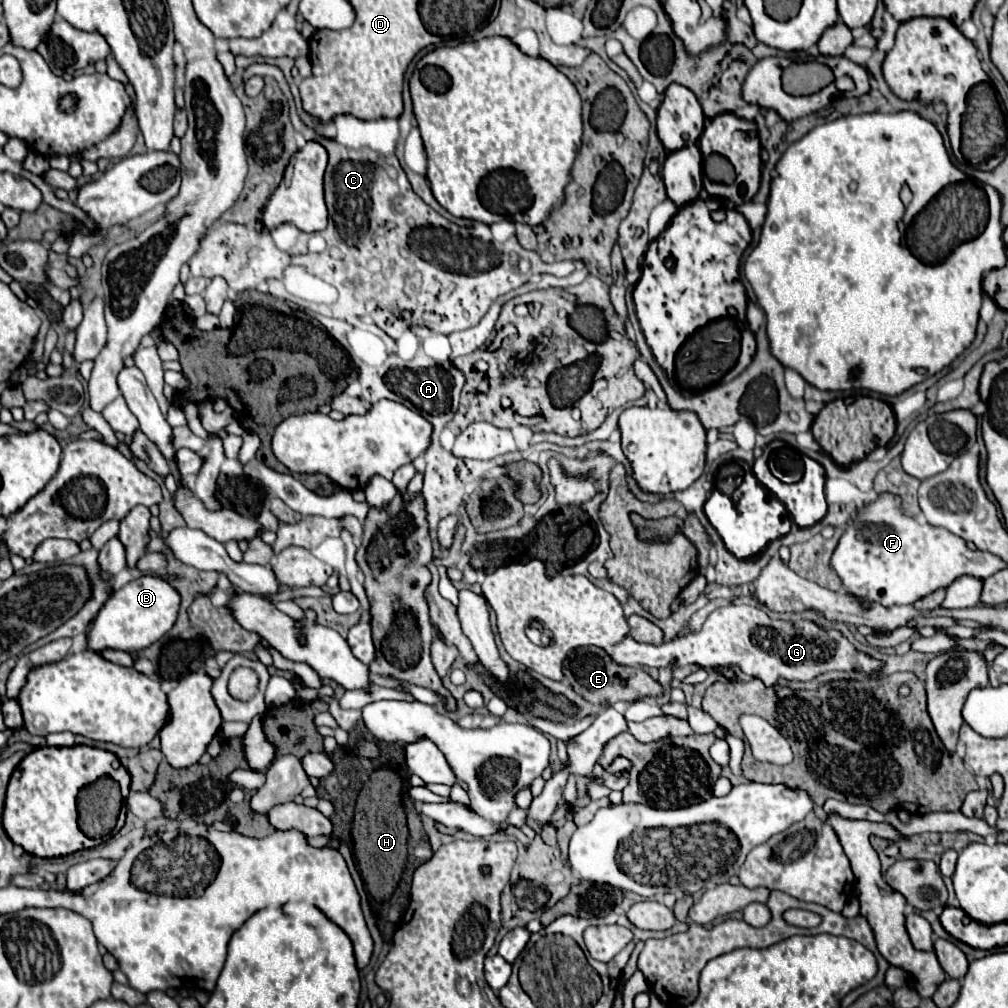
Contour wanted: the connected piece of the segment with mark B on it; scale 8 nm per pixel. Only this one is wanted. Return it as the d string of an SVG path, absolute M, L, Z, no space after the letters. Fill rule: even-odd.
M149 574L139 576L117 590L113 596L109 596L109 600L101 606L99 614L95 616L93 628L87 632L87 646L95 652L101 652L105 648L125 652L147 648L175 624L179 600L179 592L167 580Z

